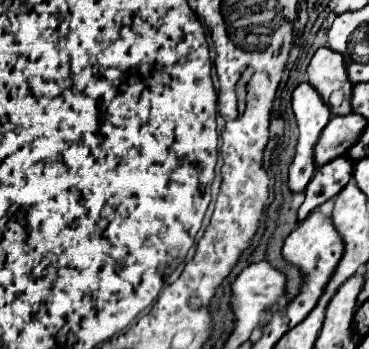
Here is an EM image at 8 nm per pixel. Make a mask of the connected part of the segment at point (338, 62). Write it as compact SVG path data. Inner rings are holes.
M319 48L307 66L307 76L309 76L309 84L319 92L319 96L325 102L329 94L335 90L341 90L345 94L345 100L341 102L341 106L331 110L333 116L345 116L351 112L349 98L351 98L353 84L347 80L343 54L333 52L329 48Z

